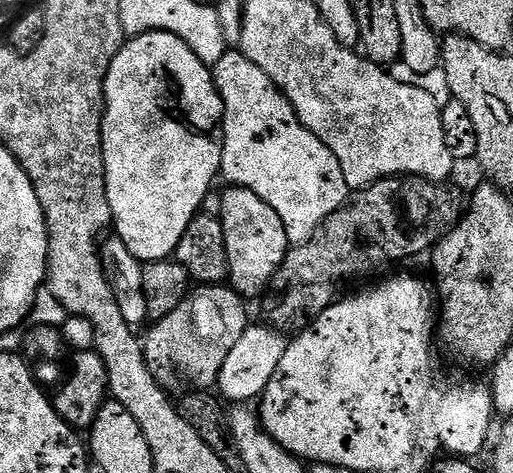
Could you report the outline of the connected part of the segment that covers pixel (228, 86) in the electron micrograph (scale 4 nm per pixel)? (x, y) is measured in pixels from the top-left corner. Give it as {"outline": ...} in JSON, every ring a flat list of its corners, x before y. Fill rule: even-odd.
{"outline":[[225,51,222,61,212,67,212,75,224,102,224,152,220,162,223,178,228,178,231,186,245,187,258,193,258,197,262,197,262,201,266,201,266,205,282,217,289,244,310,241,317,229,350,198,350,189,346,185,342,165,338,165,338,157,334,157,334,153,330,153,330,149,326,149,326,145,322,145,322,141,318,141,318,137,302,125,291,101,262,69,258,69,258,65,254,65,254,61,245,57,243,51]]}

